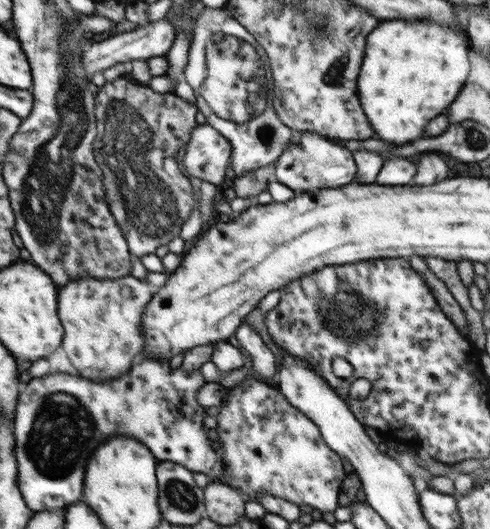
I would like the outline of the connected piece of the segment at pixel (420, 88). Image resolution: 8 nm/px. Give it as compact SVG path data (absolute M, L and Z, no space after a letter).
M427 19L383 20L365 41L365 56L357 77L360 107L377 139L408 143L422 137L430 117L444 114L465 85L470 62L469 37L460 26Z

